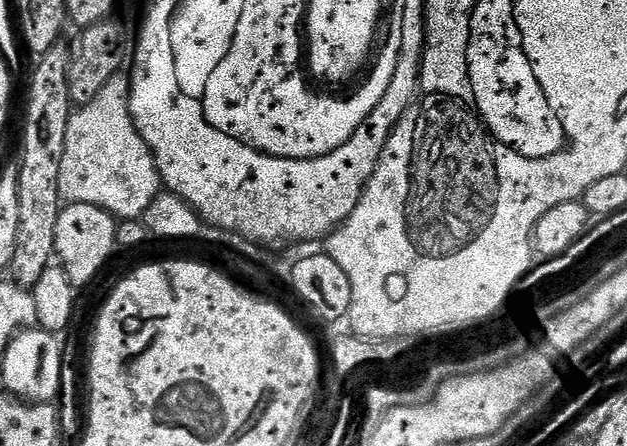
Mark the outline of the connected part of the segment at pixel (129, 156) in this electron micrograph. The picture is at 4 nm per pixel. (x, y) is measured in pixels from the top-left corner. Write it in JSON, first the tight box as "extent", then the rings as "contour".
{"extent":[59,73,161,220],"contour":[[[117,73],[89,104],[70,115],[61,157],[59,197],[67,204],[96,205],[116,220],[139,220],[160,191],[161,179],[153,152],[133,124],[130,77]]]}

